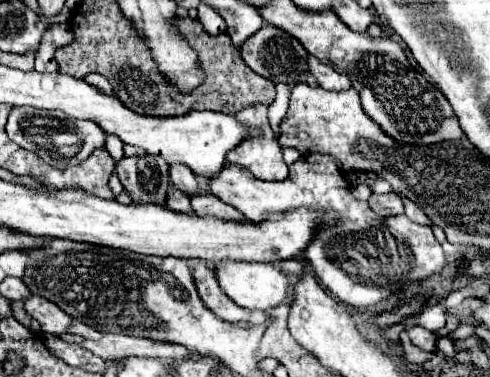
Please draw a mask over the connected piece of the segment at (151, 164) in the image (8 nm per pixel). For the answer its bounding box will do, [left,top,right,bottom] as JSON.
[116,154,170,204]

